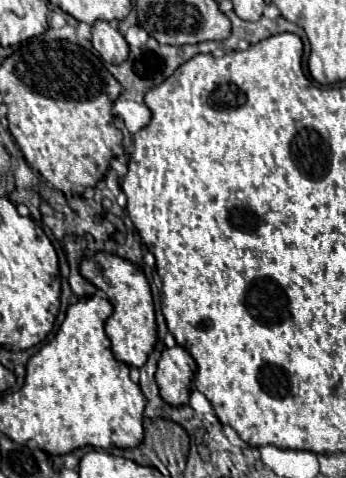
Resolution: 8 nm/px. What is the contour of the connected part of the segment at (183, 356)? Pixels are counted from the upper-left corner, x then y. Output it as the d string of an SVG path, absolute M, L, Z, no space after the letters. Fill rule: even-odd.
M181 345L165 347L161 351L155 379L159 385L161 397L169 405L177 407L177 405L185 405L189 401L189 391L191 391L191 381L193 381L195 369L197 369L197 365L195 365L193 357Z

